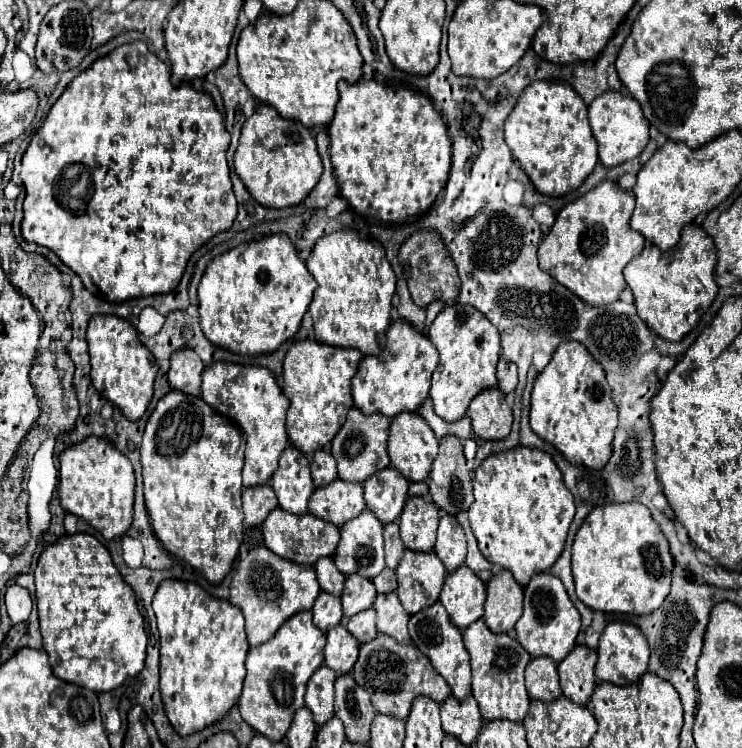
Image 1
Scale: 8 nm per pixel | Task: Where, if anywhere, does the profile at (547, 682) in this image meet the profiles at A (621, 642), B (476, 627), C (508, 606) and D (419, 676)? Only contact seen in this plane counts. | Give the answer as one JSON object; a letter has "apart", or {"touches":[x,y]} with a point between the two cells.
{"A":"apart","B":{"touches":[524,680]},"C":"apart","D":"apart"}

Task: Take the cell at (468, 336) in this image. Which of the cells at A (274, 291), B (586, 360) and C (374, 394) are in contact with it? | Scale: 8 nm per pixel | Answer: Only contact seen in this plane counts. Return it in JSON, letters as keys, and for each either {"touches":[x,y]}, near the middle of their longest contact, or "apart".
{"A":"apart","B":"apart","C":{"touches":[437,362]}}

